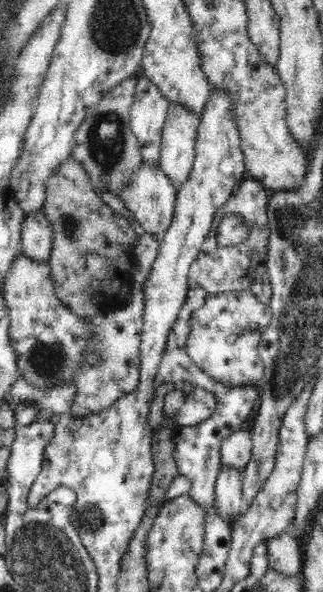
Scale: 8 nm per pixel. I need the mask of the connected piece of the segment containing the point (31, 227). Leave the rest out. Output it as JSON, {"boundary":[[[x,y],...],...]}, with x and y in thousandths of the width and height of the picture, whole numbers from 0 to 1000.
{"boundary":[[[136,355],[74,361],[65,389],[65,421],[77,432],[115,443],[146,443],[164,419],[161,383]]]}

